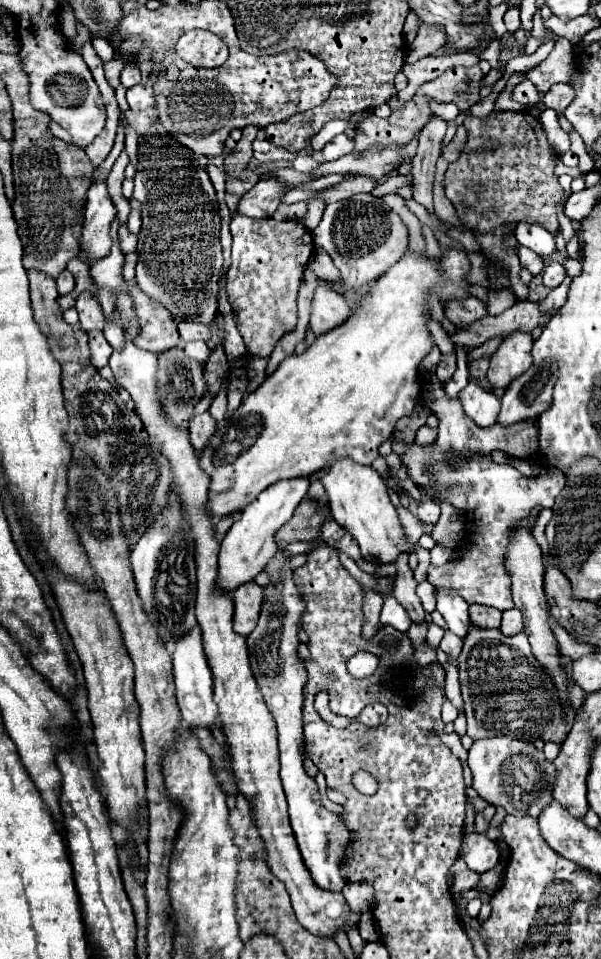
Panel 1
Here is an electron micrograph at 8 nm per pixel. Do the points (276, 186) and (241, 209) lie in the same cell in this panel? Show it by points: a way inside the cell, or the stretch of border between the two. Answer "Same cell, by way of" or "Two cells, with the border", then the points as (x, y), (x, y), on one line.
Same cell, by way of (259, 198)

